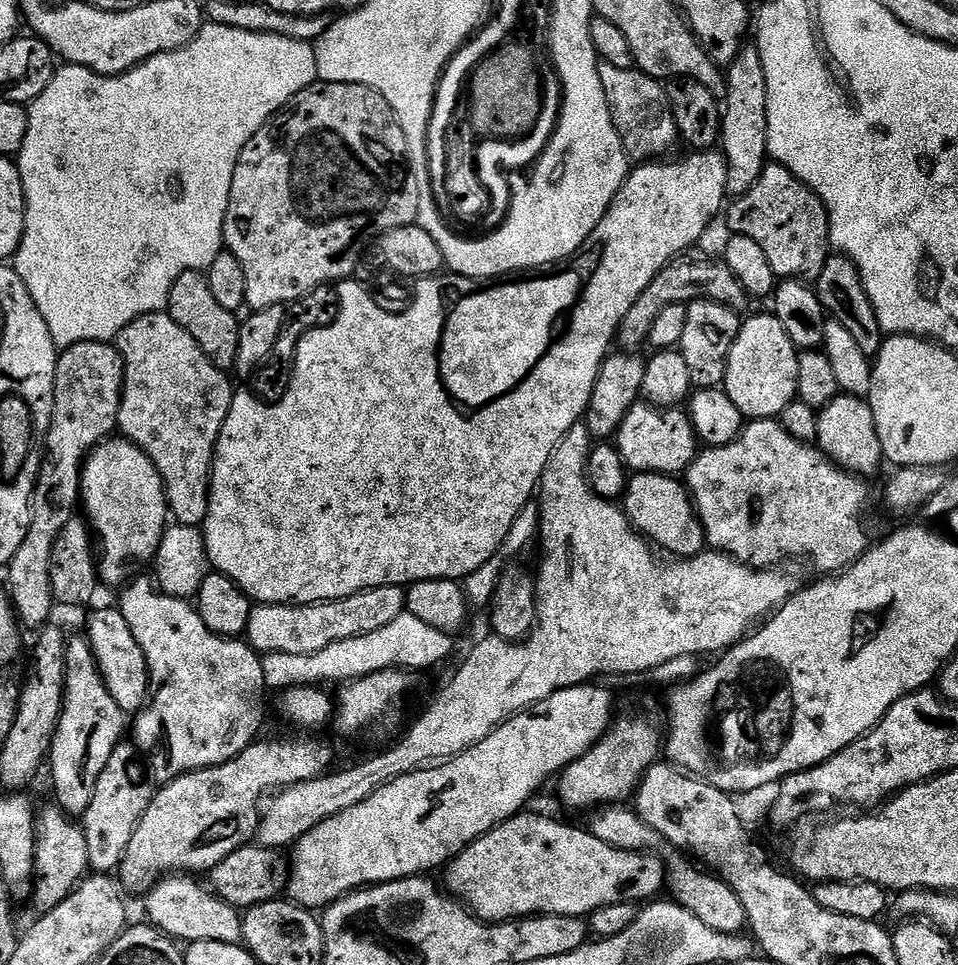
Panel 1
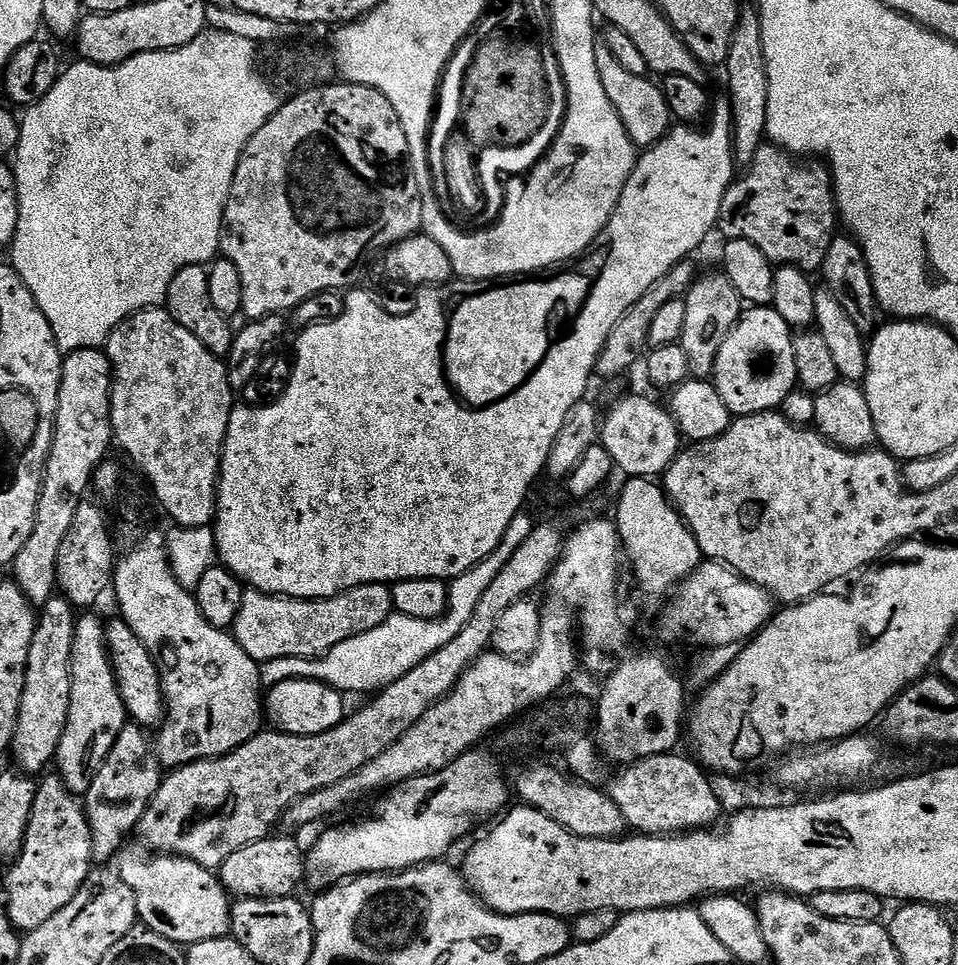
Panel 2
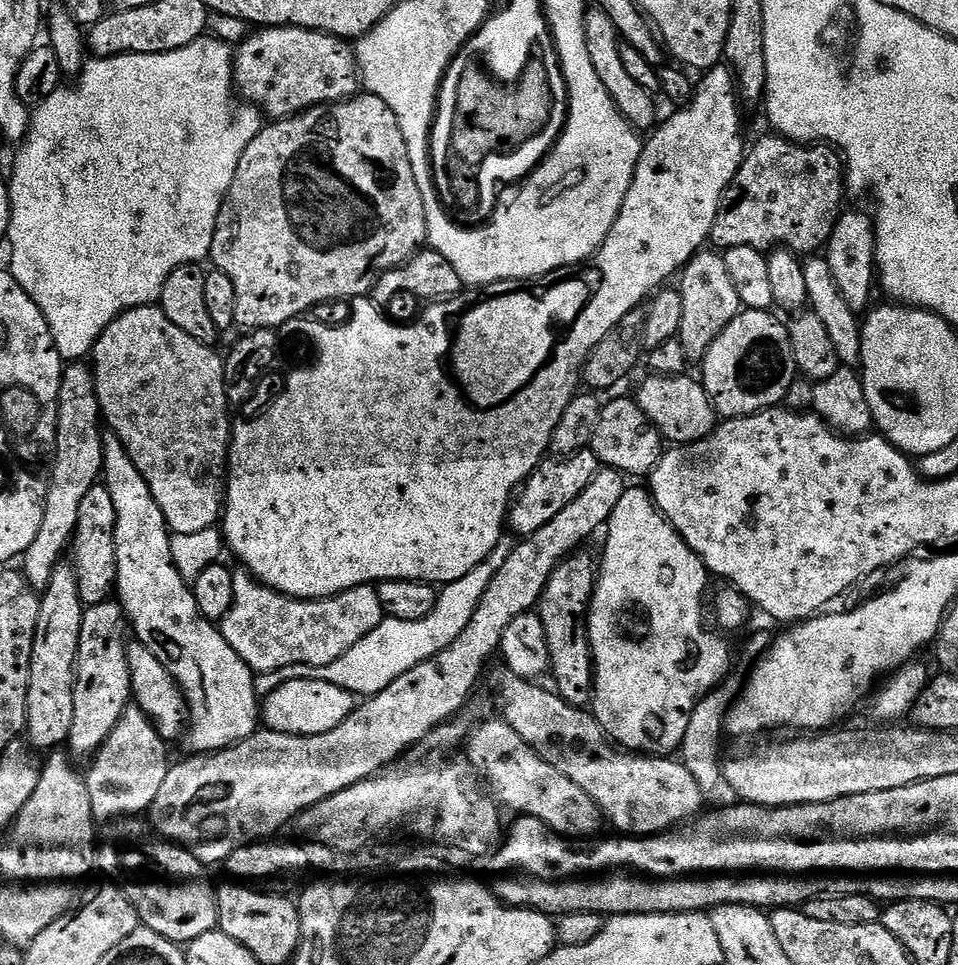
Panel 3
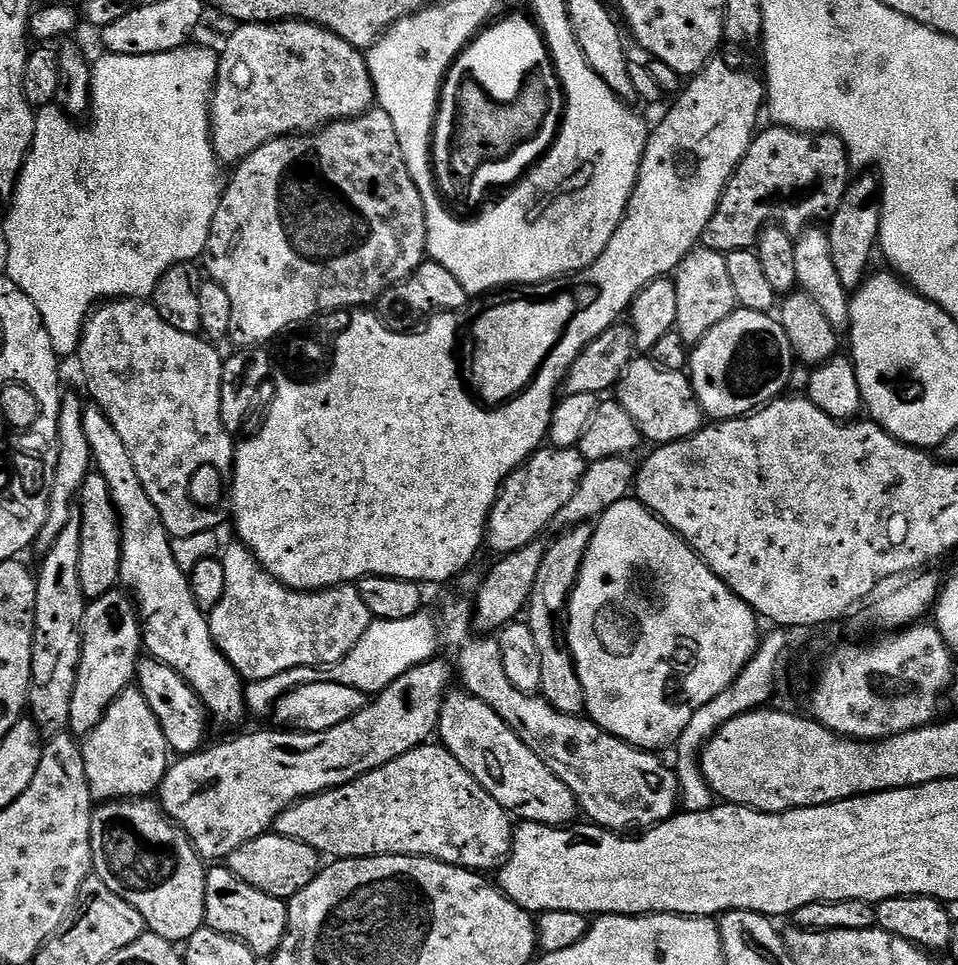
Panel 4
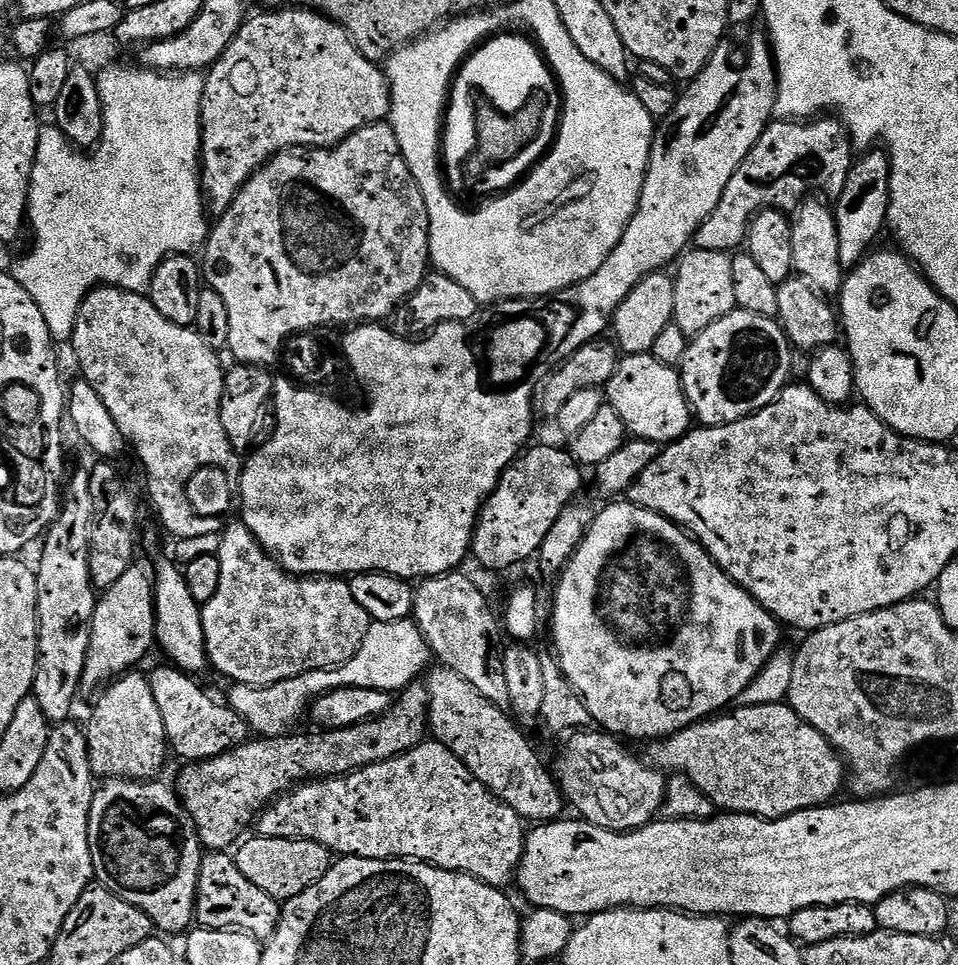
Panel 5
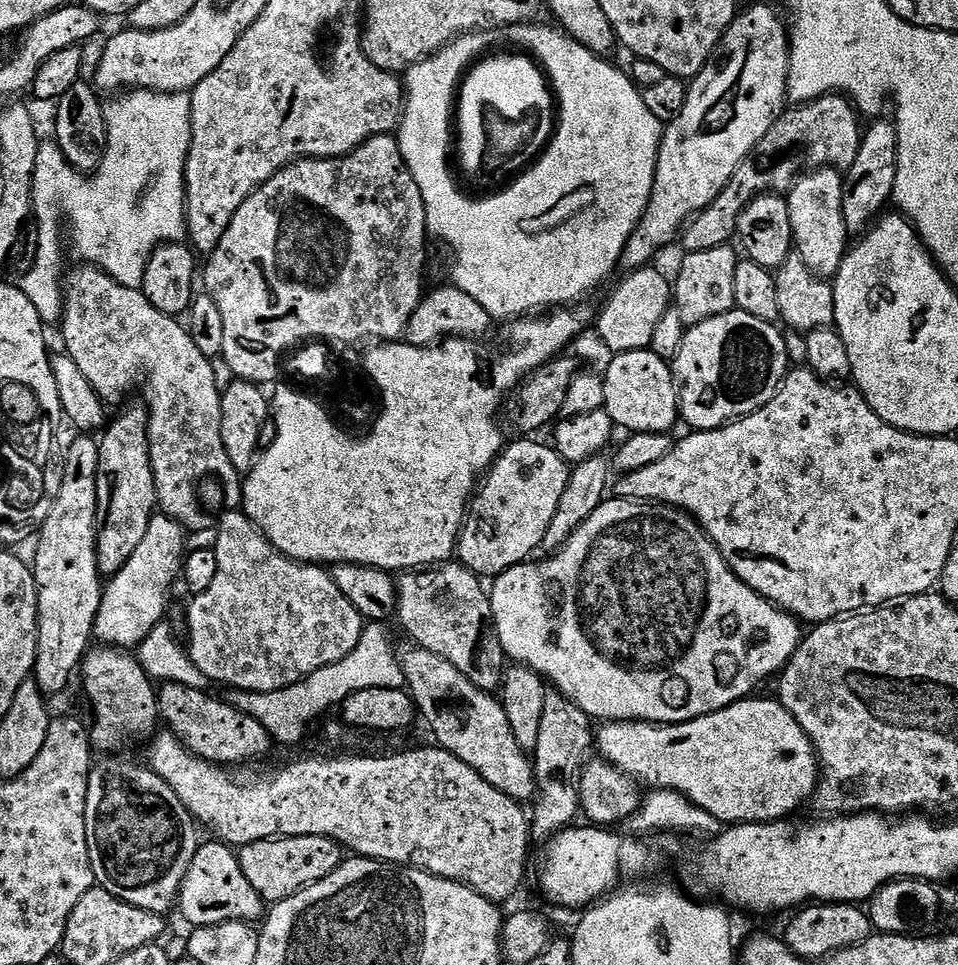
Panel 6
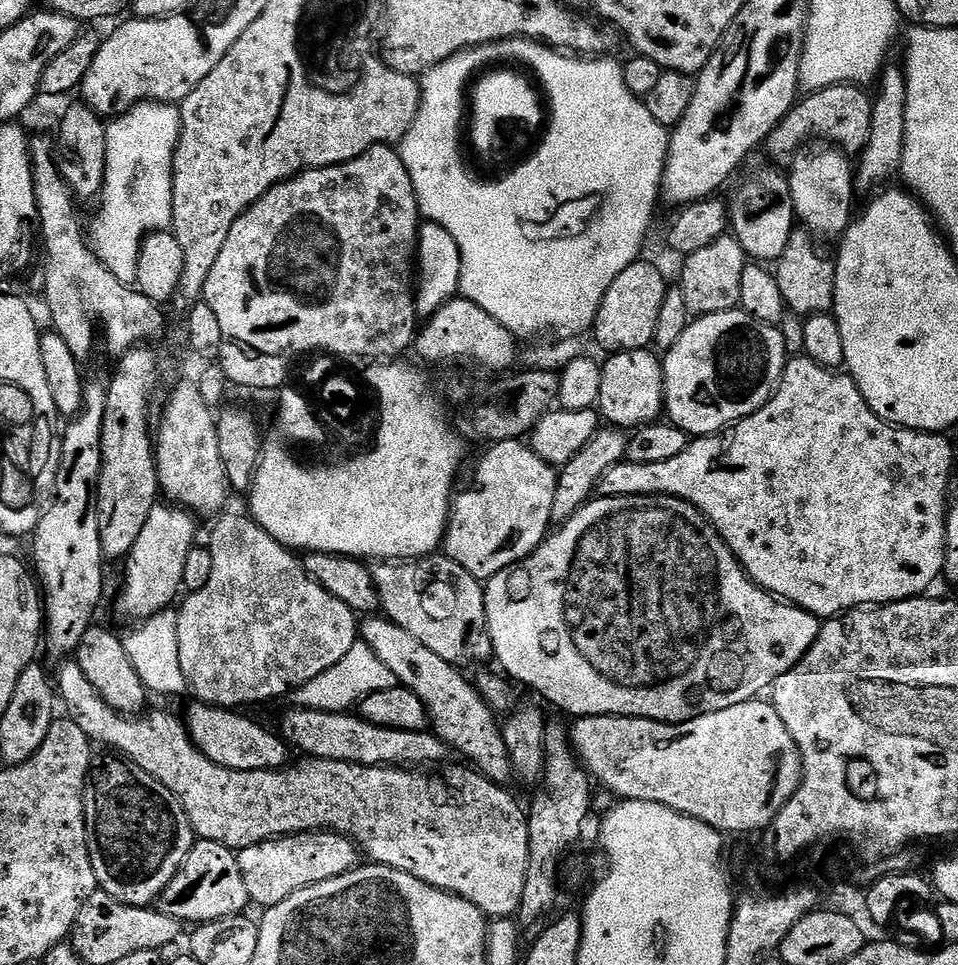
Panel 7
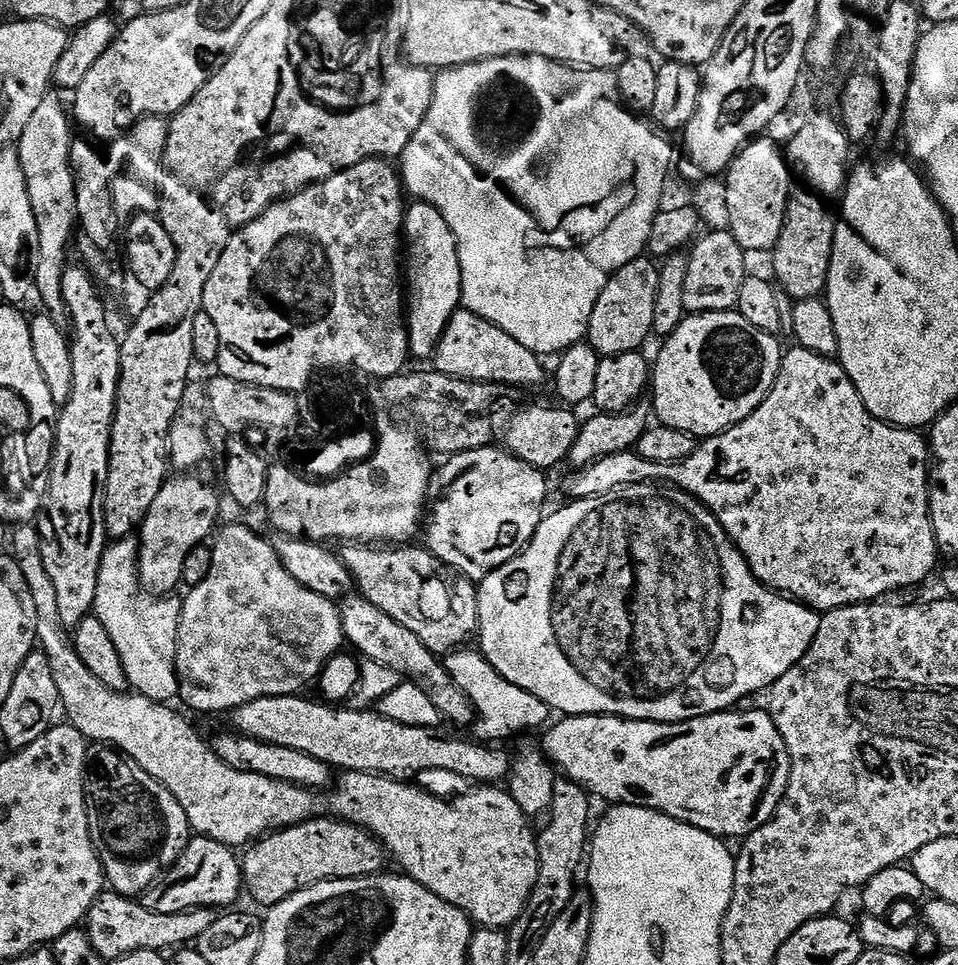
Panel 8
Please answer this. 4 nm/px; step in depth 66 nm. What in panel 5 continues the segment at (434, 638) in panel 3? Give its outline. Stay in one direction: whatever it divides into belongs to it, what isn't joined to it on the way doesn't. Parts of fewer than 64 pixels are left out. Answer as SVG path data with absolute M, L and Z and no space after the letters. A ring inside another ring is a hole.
M415 619L374 622L366 630L366 638L362 638L362 646L358 646L354 658L340 667L314 670L265 688L233 683L229 687L232 689L228 692L226 703L234 710L234 714L247 722L257 737L273 740L275 736L289 735L295 729L292 727L304 714L306 716L317 697L340 687L369 687L370 690L396 694L413 683L420 671L423 673L429 667L428 660L430 649Z

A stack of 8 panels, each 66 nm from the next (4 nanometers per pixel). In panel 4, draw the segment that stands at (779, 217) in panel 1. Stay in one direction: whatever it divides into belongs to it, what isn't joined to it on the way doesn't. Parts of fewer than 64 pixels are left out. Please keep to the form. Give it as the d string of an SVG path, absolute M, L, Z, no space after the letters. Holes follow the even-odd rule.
M768 126L765 132L764 129L757 131L742 162L734 170L710 222L706 222L700 244L725 254L743 248L752 250L760 233L769 226L779 226L787 232L799 234L817 222L827 222L832 219L838 206L842 206L842 198L850 183L848 172L848 147L833 132L796 132L792 128L779 126Z

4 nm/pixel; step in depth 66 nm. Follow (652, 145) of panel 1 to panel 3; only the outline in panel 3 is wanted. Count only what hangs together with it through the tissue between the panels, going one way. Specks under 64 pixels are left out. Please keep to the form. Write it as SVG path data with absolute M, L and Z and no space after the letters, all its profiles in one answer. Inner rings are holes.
M592 6L584 13L584 33L586 34L586 51L590 53L590 62L594 65L594 70L598 73L598 82L606 86L606 94L614 102L614 106L628 120L629 124L637 130L652 130L657 127L656 120L656 99L653 93L648 92L634 78L630 78L630 73L626 71L626 66L622 62L620 45L622 43L614 22L598 7Z

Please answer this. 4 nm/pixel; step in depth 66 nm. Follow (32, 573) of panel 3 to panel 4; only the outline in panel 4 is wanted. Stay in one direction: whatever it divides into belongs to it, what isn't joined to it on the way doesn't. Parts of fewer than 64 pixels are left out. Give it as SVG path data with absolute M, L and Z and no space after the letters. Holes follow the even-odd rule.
M65 395L60 401L60 421L58 422L60 453L58 454L53 492L49 498L49 516L46 518L46 526L42 526L34 545L35 551L38 550L40 554L48 553L54 546L54 542L58 542L58 534L62 534L66 522L74 518L74 505L77 503L89 472L94 468L90 441L86 438L86 426L84 425L85 407L85 401L80 401L76 396Z

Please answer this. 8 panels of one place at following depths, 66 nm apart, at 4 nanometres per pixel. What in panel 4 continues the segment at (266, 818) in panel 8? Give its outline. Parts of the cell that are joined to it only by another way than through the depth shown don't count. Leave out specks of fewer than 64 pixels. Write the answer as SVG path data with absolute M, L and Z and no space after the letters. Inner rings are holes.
M429 742L421 744L419 748L410 750L406 754L402 754L402 758L394 758L389 764L382 766L378 770L358 777L354 782L343 784L337 788L327 788L324 792L307 796L304 800L297 800L276 819L274 832L277 836L285 836L286 838L294 838L298 842L306 842L306 846L310 846L324 858L361 860L367 856L429 856L459 868L471 868L473 872L488 874L491 868L492 871L499 869L500 865L512 854L514 820L501 804L494 802L492 795L466 771L462 766L462 762L458 762L458 758L454 758L454 754L450 754L447 748L439 742Z

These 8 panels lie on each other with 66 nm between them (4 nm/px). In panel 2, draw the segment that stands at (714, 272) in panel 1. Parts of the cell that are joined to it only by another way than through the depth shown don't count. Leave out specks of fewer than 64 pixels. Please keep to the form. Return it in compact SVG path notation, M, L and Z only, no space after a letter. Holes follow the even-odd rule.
M686 259L678 266L674 266L670 274L662 274L662 278L658 278L658 282L654 282L654 286L650 286L650 290L646 290L646 294L642 294L642 298L638 298L638 302L634 302L634 306L630 306L626 314L622 314L622 318L618 318L618 323L614 326L614 330L610 330L610 338L606 338L606 346L602 346L602 354L596 363L595 375L599 379L600 376L604 380L624 376L639 360L641 363L645 359L649 351L648 335L650 322L654 322L654 314L658 314L658 310L662 310L666 302L683 300L698 279L698 271L696 272L692 263L691 259Z

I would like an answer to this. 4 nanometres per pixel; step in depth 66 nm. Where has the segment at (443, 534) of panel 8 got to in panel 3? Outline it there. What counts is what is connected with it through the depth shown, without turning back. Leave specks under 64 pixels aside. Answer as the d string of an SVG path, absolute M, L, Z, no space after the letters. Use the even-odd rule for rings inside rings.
M589 446L578 450L572 456L563 458L545 458L540 461L524 481L522 487L517 491L510 509L510 528L517 532L517 537L523 538L534 534L534 530L542 530L554 514L558 514L586 490L586 485L594 474L602 467L599 458L594 454L594 450Z

